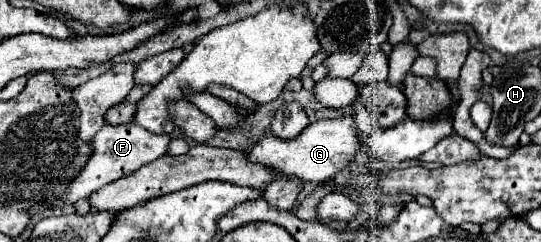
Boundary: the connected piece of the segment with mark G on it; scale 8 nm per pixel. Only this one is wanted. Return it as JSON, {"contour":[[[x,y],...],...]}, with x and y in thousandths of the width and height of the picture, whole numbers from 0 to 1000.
{"contour":[[[640,471],[625,488],[599,488],[599,496],[577,504],[540,587],[521,587],[521,579],[510,579],[506,562],[495,562],[458,628],[458,653],[466,669],[481,669],[514,702],[518,719],[547,727],[562,752],[591,760],[591,752],[614,744],[625,711],[636,702],[636,686],[654,669],[654,645],[662,620],[665,620],[665,545],[658,529],[654,479]]]}

